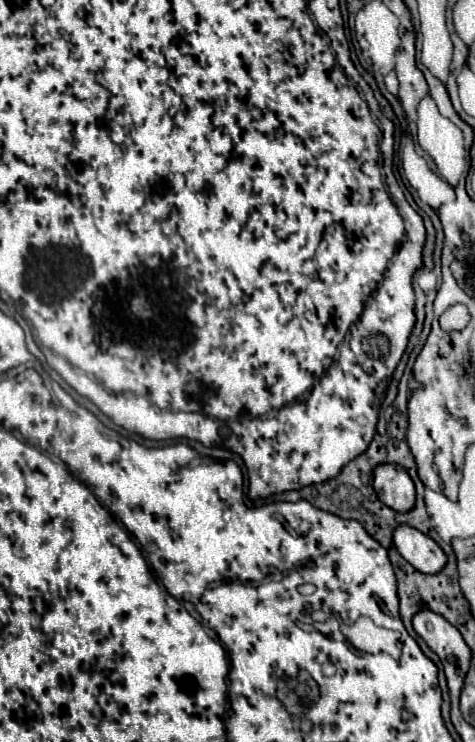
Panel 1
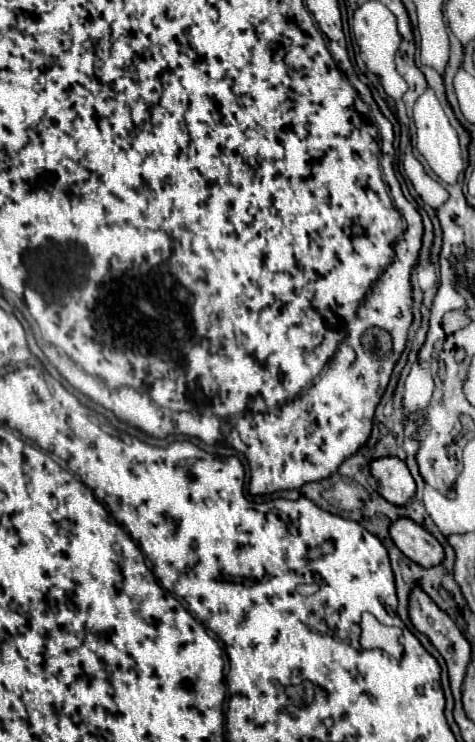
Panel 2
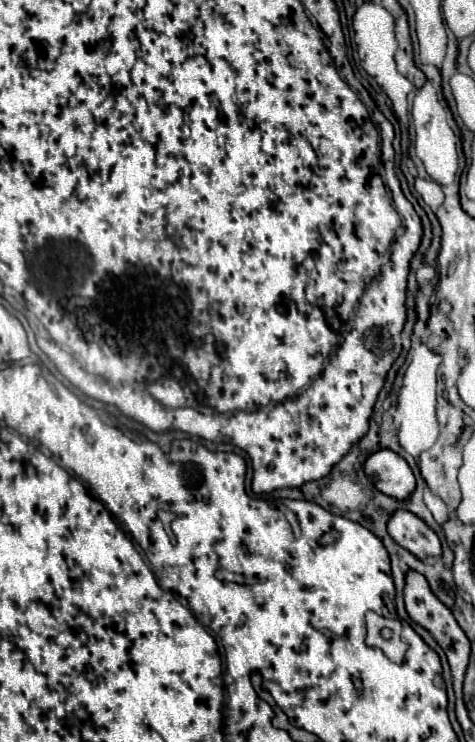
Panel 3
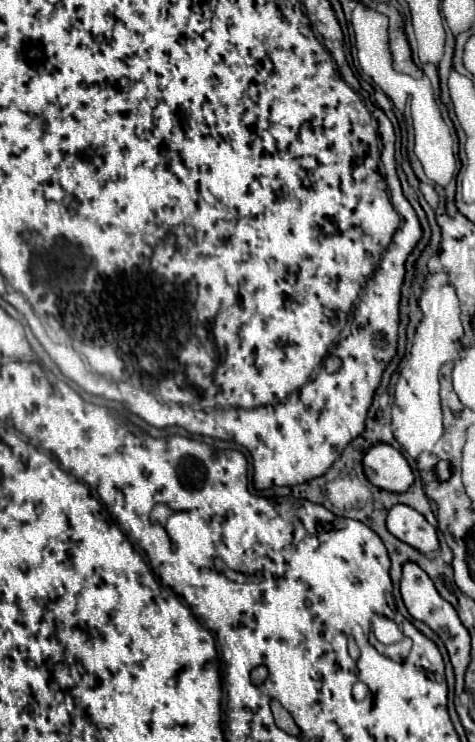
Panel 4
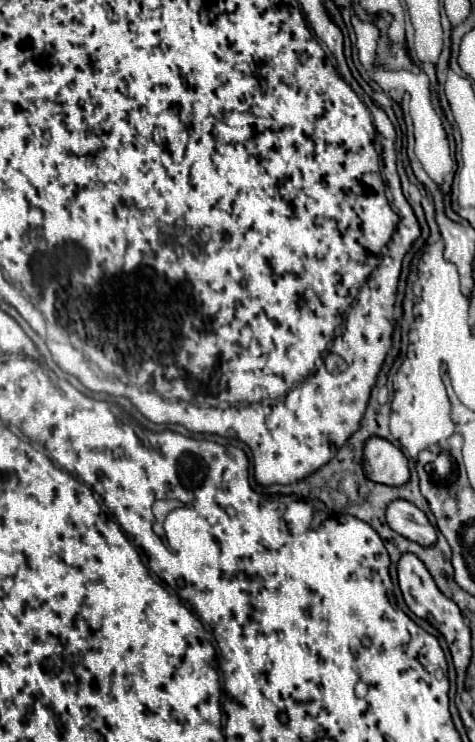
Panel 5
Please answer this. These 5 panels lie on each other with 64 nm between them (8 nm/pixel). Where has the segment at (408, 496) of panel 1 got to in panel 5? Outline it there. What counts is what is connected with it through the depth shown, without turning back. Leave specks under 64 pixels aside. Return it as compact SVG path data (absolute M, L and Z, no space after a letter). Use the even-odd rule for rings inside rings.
M370 438L364 446L366 478L386 486L402 486L410 480L408 460L392 442L384 438Z

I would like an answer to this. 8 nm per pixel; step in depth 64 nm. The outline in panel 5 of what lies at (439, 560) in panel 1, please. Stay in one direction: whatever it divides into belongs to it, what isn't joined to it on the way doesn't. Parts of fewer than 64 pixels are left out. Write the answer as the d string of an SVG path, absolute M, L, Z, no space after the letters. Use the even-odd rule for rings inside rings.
M394 500L392 504L388 504L386 522L396 534L418 542L420 546L436 544L436 530L428 522L426 514L406 500Z

